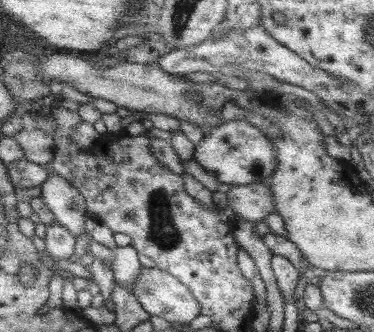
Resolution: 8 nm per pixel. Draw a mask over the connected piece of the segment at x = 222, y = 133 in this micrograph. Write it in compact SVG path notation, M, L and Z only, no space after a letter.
M231 120L204 130L203 139L195 145L193 158L220 183L234 185L265 182L276 169L273 142L247 120Z

